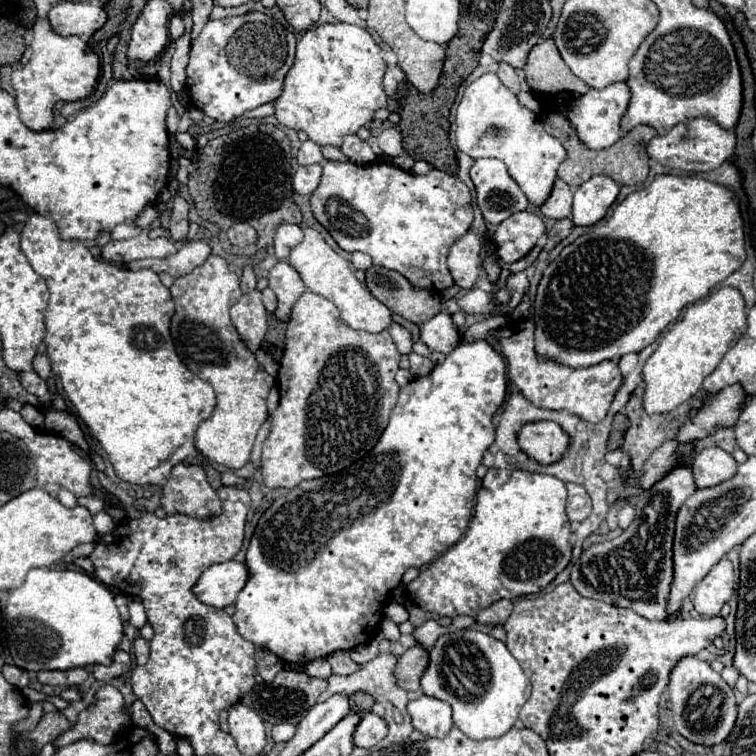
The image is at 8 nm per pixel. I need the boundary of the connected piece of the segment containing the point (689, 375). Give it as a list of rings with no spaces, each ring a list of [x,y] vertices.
[[[721,283],[710,291],[710,293],[692,304],[682,308],[680,316],[676,318],[676,322],[668,324],[664,332],[660,334],[655,341],[658,344],[656,352],[648,358],[648,362],[642,368],[641,383],[646,384],[646,392],[644,392],[644,410],[648,414],[664,414],[670,412],[674,408],[678,408],[682,402],[690,400],[692,396],[696,396],[702,390],[702,382],[708,374],[712,374],[712,370],[716,370],[716,366],[720,364],[720,360],[724,358],[724,354],[736,344],[736,340],[744,334],[744,330],[748,328],[746,324],[746,304],[744,298],[740,294],[738,288],[718,288]]]

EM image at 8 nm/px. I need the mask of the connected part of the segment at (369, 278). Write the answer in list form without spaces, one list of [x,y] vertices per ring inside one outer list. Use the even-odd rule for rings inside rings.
[[[370,266],[366,270],[364,284],[380,302],[384,302],[390,310],[394,310],[394,314],[414,324],[422,324],[442,310],[442,300],[438,294],[426,290],[420,292],[412,290],[410,282],[394,270]]]

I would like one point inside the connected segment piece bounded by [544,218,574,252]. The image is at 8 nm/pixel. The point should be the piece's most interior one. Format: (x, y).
(562, 228)

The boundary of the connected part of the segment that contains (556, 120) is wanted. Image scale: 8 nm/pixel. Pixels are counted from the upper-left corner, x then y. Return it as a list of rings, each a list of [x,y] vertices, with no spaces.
[[[546,112],[546,114],[542,114],[542,122],[544,122],[544,128],[548,130],[548,134],[558,138],[562,142],[562,146],[566,148],[566,152],[568,152],[568,158],[558,168],[558,176],[564,182],[568,182],[570,186],[580,186],[580,184],[584,184],[588,178],[592,178],[596,174],[606,174],[614,182],[618,182],[622,186],[642,186],[644,180],[648,178],[648,170],[650,170],[648,160],[650,158],[646,154],[646,146],[658,134],[652,126],[636,126],[626,136],[622,136],[620,142],[616,142],[614,146],[610,146],[606,150],[590,150],[588,146],[584,146],[580,142],[576,130],[572,128],[572,124],[566,120],[564,114]]]

